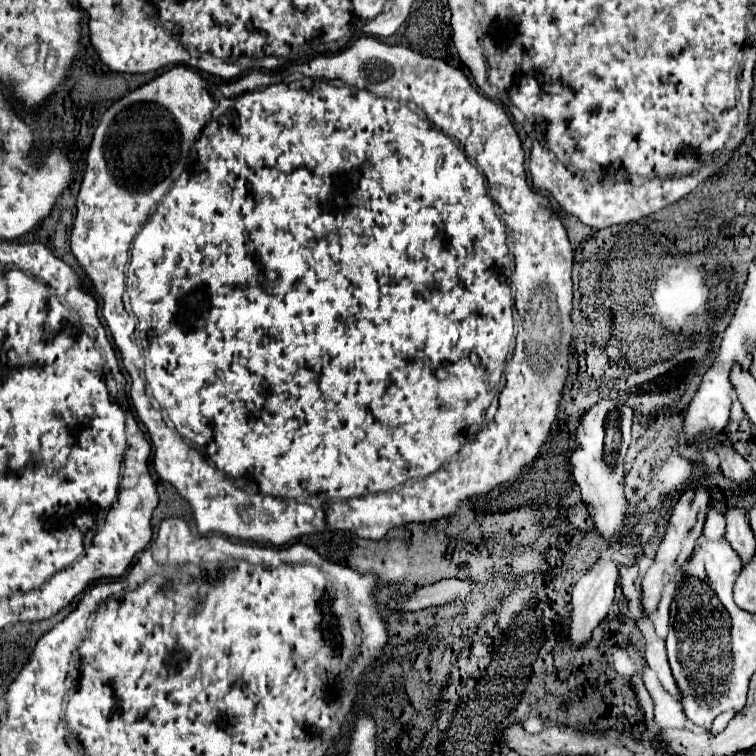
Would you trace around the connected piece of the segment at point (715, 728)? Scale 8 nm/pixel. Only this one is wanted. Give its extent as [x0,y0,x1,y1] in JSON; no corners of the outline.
[711,710,737,734]

